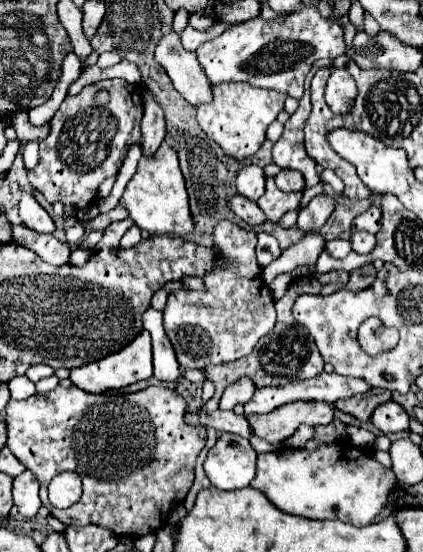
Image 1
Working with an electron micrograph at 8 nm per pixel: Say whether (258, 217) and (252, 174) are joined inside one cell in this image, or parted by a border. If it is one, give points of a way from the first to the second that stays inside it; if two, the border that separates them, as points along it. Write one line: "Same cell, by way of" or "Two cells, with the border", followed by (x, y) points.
Two cells, with the border (237, 193), (241, 194), (241, 196), (245, 196), (245, 198), (248, 198), (249, 200), (256, 201)

